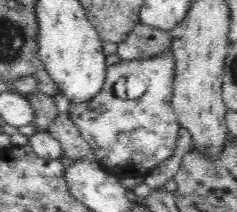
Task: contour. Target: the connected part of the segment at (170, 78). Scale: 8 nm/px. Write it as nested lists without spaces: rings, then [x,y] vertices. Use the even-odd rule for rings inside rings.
[[[166,48],[164,52],[148,58],[126,60],[106,68],[106,80],[102,92],[90,102],[72,102],[70,116],[74,126],[80,130],[82,140],[92,148],[96,160],[100,160],[108,168],[116,168],[116,176],[120,178],[146,178],[156,164],[170,158],[176,150],[176,138],[180,136],[178,118],[174,116],[172,96],[176,82],[176,56],[174,48]],[[122,78],[138,78],[144,82],[146,92],[140,98],[124,100],[118,98],[114,86]]]

